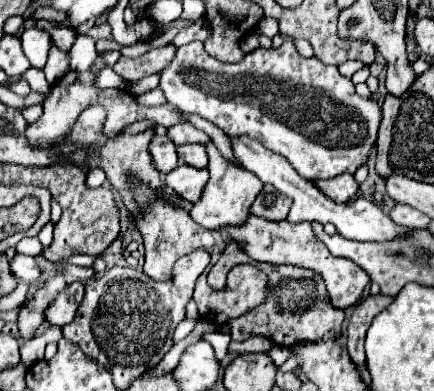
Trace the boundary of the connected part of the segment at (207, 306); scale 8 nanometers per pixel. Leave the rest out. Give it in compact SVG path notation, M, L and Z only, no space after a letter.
M240 264L240 266L235 266L232 272L229 272L229 282L227 282L227 290L225 290L225 292L213 290L213 288L207 284L207 272L203 272L203 274L197 278L193 300L197 302L197 306L199 306L199 316L201 316L203 320L209 320L209 322L221 326L221 324L227 324L231 318L241 316L241 312L247 312L247 310L259 306L259 304L263 302L265 288L267 288L267 276L265 276L259 268L251 266L251 264Z

